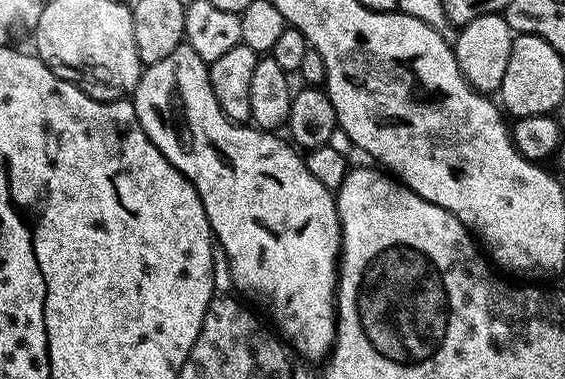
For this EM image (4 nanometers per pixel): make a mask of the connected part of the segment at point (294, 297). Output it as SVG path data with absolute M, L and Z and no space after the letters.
M185 42L176 50L172 50L172 54L168 54L168 58L160 58L160 62L145 65L140 82L134 93L132 93L132 103L138 115L140 126L144 126L144 134L148 134L148 138L158 147L160 154L164 154L164 158L168 158L168 162L172 162L172 166L176 166L176 170L180 170L180 174L184 174L184 178L188 178L188 182L196 190L196 194L204 206L204 214L210 223L210 231L215 241L222 244L228 254L234 288L237 291L242 291L243 294L241 293L241 295L243 297L251 296L252 299L259 300L266 307L267 314L274 319L275 325L273 324L273 327L281 333L285 343L295 353L298 351L306 360L325 361L330 355L331 348L334 347L338 257L342 250L342 231L340 230L340 220L336 217L335 197L328 194L327 189L319 188L316 181L310 178L307 173L308 166L303 157L301 155L294 156L296 148L293 143L287 142L285 139L282 141L281 135L264 132L261 128L247 126L246 124L235 124L223 114L220 110L220 102L216 102L216 94L210 85L209 67L200 58L200 54L196 54L196 50L192 50L190 45Z

